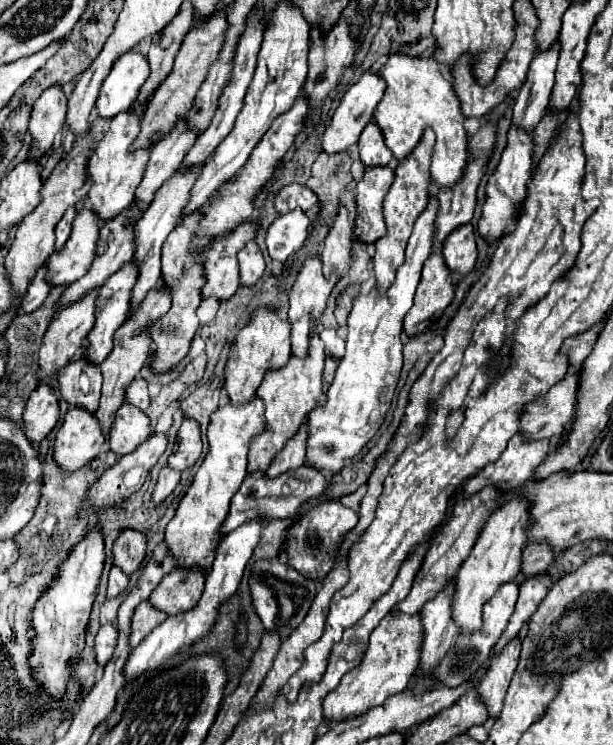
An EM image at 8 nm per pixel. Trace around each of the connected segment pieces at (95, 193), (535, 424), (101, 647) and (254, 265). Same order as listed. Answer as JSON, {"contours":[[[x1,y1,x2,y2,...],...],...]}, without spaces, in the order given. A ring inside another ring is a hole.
{"contours":[[[134,106,134,108,114,116,112,124,110,124,110,130,98,142,94,154,90,156,88,170,90,170,90,178,92,178,92,188,88,190,88,200,92,202,92,208,98,208,98,214,102,216,102,222,110,220,110,216,114,216,114,212,118,212,118,208,126,208,126,204,132,204,136,188,140,186,142,176,146,172,150,152,158,144,158,140,162,138,160,132,154,132,150,136,148,146,132,150,132,146,134,146,134,142,140,134,142,118,144,118,144,106]],[[580,370,566,372,566,376,546,394,540,394,536,400,526,404,520,418,520,430,528,440,556,438,562,434,562,428,572,420,578,404,578,376]],[[104,624,96,636,96,662,100,666,106,666,116,650,116,638,118,630,112,624]],[[256,242,246,244,246,248,242,248,242,252,238,254,238,262,240,262,240,284,254,286,264,274,264,256,256,246]]]}

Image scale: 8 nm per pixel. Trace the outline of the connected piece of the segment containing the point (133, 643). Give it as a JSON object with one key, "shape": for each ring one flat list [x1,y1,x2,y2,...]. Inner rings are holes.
{"shape":[[148,602,138,604,138,608,134,610,132,620,130,620,130,628,132,628,132,634,130,634,130,638,128,638,130,648,136,648,136,646,138,646,158,624,162,624,164,620,166,620,166,614,154,610]]}

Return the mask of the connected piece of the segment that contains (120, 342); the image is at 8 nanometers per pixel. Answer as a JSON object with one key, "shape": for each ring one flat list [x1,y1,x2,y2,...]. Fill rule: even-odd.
{"shape":[[160,282,156,288,152,288,146,298,134,306,134,312,130,316,130,320,126,320,126,324,122,324,122,328,118,330,118,336,114,336,114,350,110,352,110,356,100,364,102,368,102,374,104,374,104,386,102,386,102,398,100,398,100,406,98,406,98,418,102,420,102,426,106,430,110,430,110,424,114,420,114,412,122,406,124,402,124,394,126,394,126,388,130,386,130,382,136,378,136,374,140,372,140,368,144,366,144,362,148,360,150,356,150,344,152,344,152,338,150,338,150,332,148,328,158,320,162,318,168,310,170,310,170,304,172,304,172,296,170,292,166,292,166,284]]}

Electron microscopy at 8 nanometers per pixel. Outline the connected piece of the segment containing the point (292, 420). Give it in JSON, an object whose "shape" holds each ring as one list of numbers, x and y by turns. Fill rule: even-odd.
{"shape":[[316,332,310,340,310,356,306,360,298,360,296,356,290,356,290,362,286,368,280,368,278,372,268,372,258,386,258,398,266,406,266,428,258,440,250,446,250,460,248,460,248,474,266,474,270,468,274,456,284,450,286,442,298,432,298,428,306,422,308,414,324,404,324,394,322,394,322,372,324,372,324,348,322,342,318,340]]}

